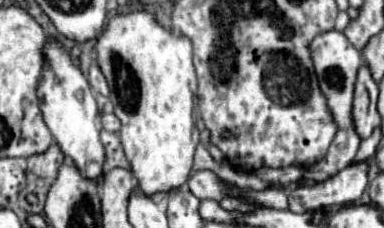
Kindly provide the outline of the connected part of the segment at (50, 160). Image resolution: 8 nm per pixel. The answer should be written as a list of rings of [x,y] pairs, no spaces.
[[[53,143],[45,153],[29,157],[29,159],[27,159],[27,169],[29,169],[33,175],[41,177],[41,179],[53,181],[53,179],[57,177],[57,169],[59,169],[59,165],[63,163],[63,159],[65,159],[65,155],[61,153],[59,145]]]

